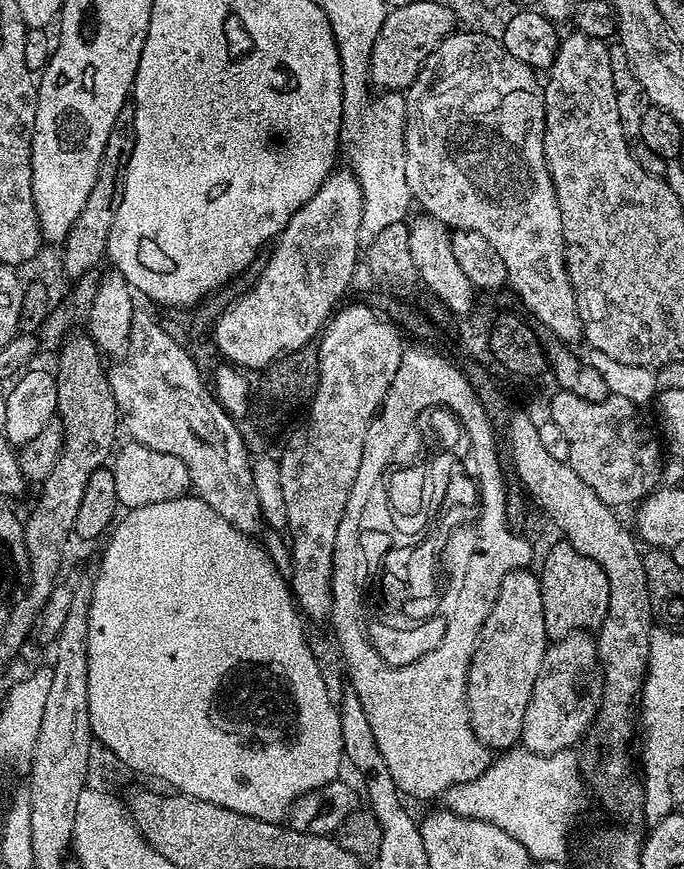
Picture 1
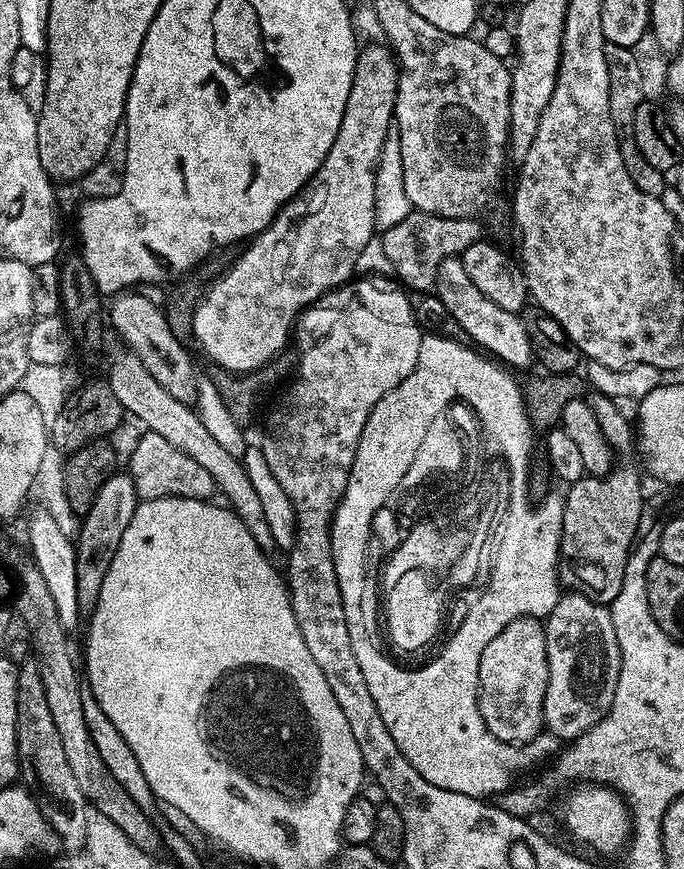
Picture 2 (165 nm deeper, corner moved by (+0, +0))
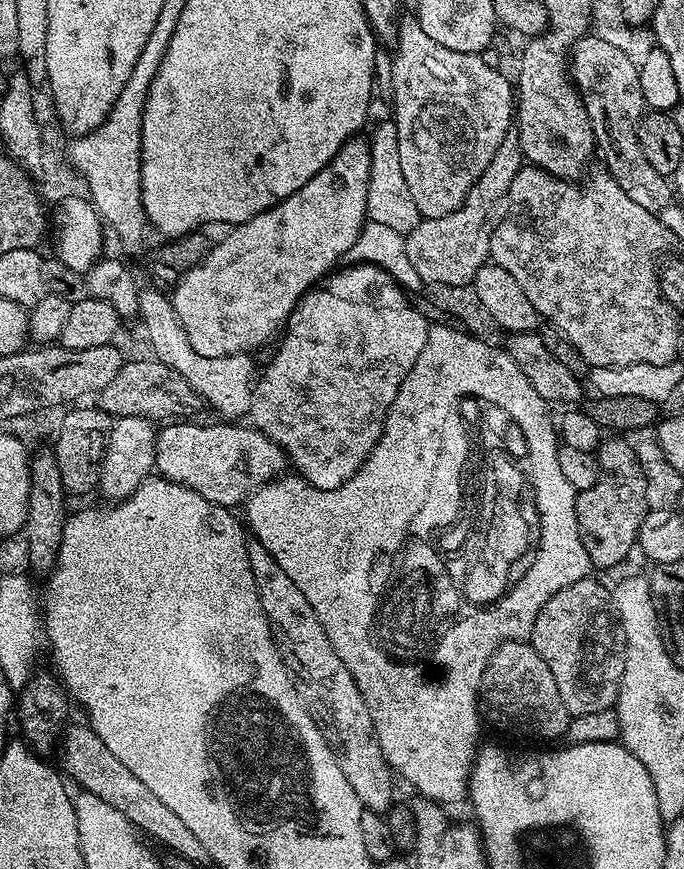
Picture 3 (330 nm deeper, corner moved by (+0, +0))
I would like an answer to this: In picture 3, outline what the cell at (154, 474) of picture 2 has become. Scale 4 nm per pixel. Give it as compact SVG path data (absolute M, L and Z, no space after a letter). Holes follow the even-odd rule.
M168 422L157 431L155 471L163 479L202 494L206 502L214 502L218 506L232 510L235 509L235 504L243 505L256 489L263 484L269 484L285 471L286 457L280 445L263 436L257 428L251 426L243 428L243 423L240 422L196 423L200 422Z

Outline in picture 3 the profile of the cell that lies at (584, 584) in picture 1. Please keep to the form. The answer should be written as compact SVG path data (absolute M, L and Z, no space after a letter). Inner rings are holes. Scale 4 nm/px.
M624 438L605 439L596 452L600 477L590 490L576 498L578 530L582 534L582 546L590 554L593 569L616 568L638 544L638 533L644 515L649 512L646 500L646 478L642 466Z

